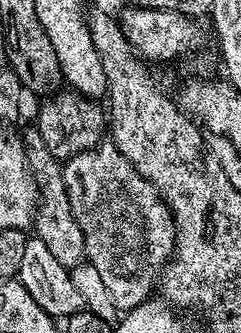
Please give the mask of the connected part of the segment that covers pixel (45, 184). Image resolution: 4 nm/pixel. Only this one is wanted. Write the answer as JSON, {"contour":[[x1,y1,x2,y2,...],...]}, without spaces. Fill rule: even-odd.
{"contour":[[28,125,28,128,22,131,22,138,26,161,34,177,38,196,34,220,35,238,40,239,64,267,71,269,85,258,85,238,82,235,82,225,78,225,74,217,74,209,70,209,70,193,64,180,61,160,54,158,50,149,46,149,46,141,42,141,42,133,38,133,35,125]]}

